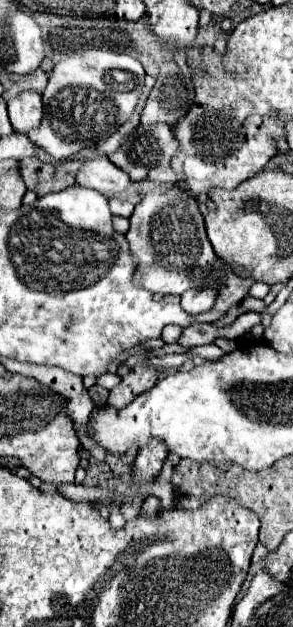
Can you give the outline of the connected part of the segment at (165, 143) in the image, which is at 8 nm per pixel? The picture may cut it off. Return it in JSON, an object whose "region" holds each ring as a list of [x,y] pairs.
{"region":[[[165,123],[153,127],[139,127],[127,135],[121,147],[109,155],[109,161],[121,167],[131,181],[147,179],[149,169],[169,161],[179,143],[175,141],[171,127]]]}

